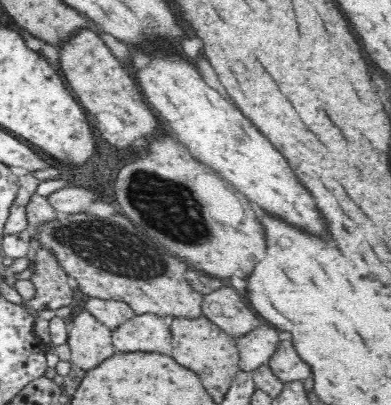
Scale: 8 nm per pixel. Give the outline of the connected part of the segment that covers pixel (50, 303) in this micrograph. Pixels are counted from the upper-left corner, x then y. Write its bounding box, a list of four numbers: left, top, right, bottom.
[23,245,73,322]

